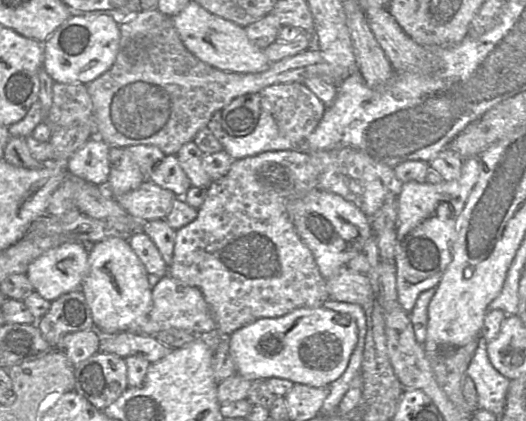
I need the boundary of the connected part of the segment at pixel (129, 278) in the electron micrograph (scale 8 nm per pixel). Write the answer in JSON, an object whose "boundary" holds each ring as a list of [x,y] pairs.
{"boundary":[[[111,237],[95,243],[89,250],[88,271],[81,290],[100,334],[128,331],[135,320],[147,316],[152,308],[152,289],[147,270],[129,240]]]}

